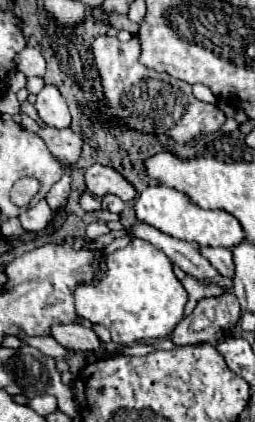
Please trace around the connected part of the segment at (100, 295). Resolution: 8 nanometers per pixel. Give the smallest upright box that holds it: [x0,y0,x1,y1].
[74,238,188,346]

